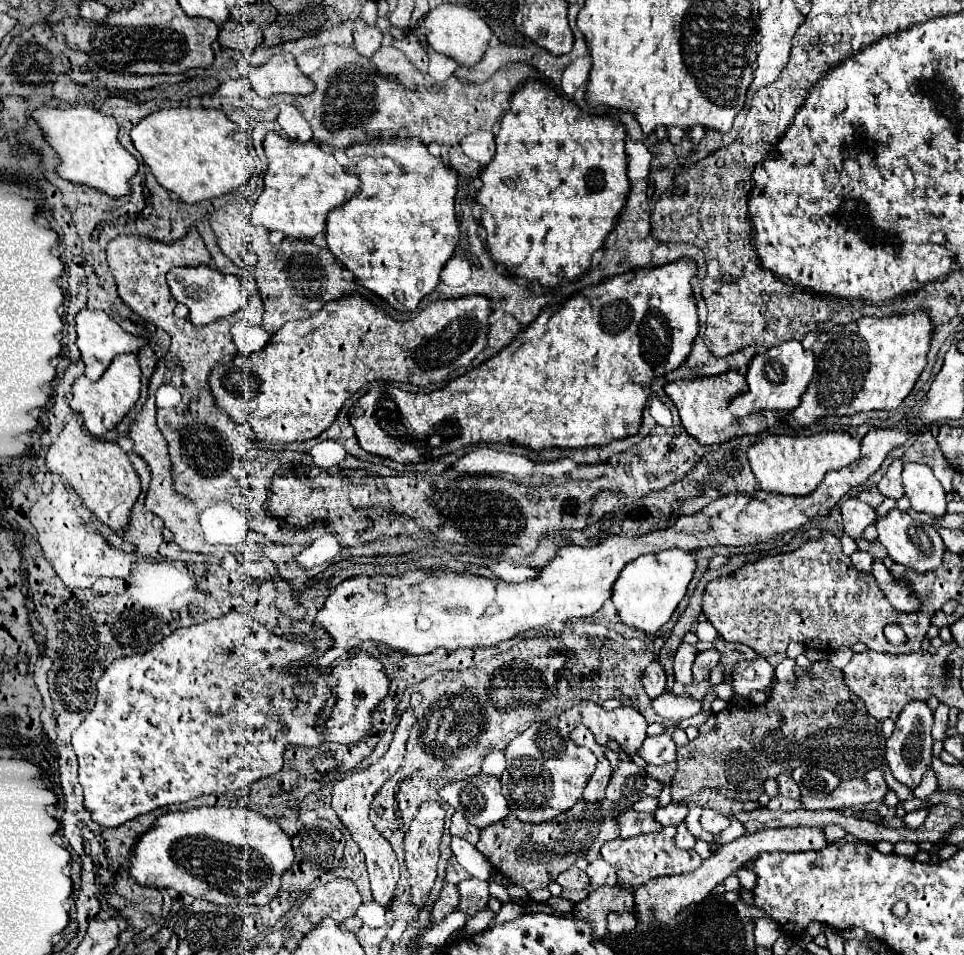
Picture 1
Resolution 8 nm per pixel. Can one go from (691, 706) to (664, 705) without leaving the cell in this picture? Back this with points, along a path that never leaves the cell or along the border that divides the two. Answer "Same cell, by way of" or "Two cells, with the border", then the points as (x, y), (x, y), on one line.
Same cell, by way of (677, 707)

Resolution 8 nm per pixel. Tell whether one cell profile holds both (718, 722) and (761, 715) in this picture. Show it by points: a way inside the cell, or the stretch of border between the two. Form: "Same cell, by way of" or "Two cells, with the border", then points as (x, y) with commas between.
Same cell, by way of (739, 718)

